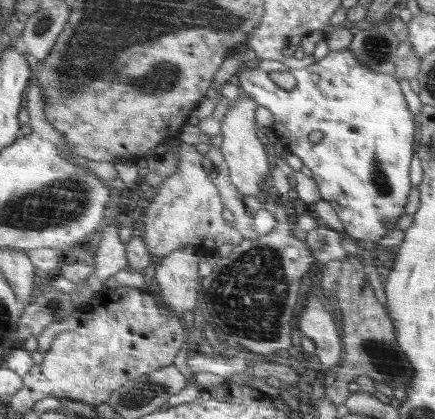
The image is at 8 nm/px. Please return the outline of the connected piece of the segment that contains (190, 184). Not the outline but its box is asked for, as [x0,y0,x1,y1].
[141,143,244,263]

